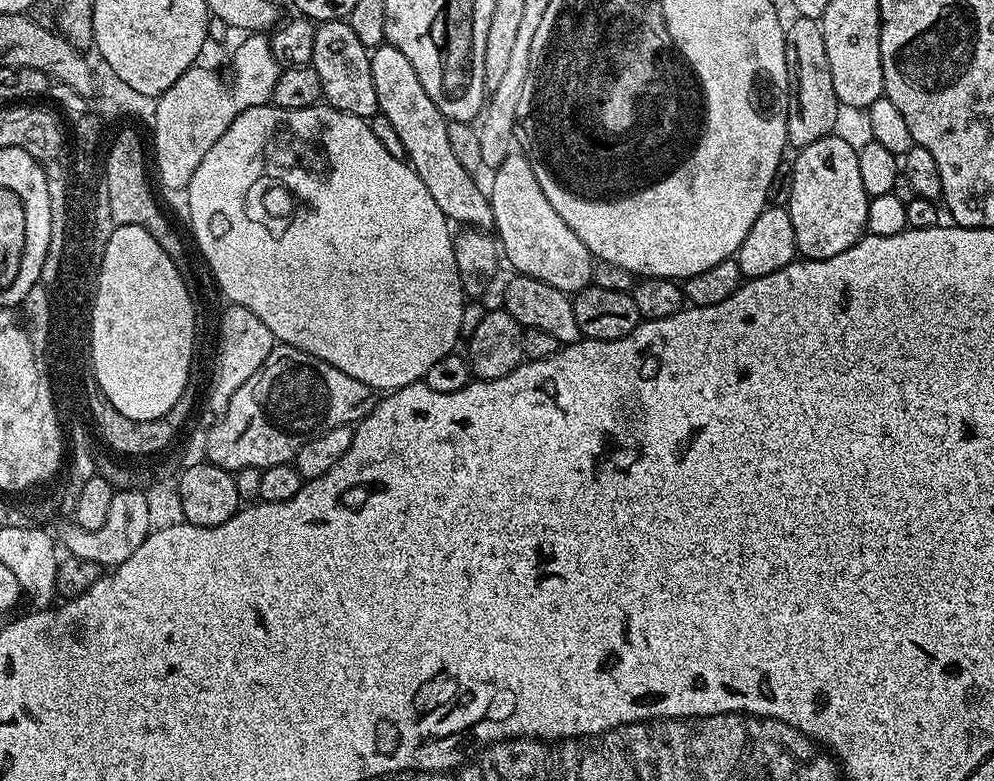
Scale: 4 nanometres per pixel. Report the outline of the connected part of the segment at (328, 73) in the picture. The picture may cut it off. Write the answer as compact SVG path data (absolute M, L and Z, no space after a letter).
M347 19L326 20L316 24L312 68L322 82L322 100L339 112L371 118L379 113L378 94L374 94L374 74L370 74L372 57L369 49L358 42L358 34L350 30Z

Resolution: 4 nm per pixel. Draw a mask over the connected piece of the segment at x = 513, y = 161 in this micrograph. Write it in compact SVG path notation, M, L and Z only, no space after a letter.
M511 154L505 158L491 173L492 188L488 192L488 200L492 203L494 214L494 232L502 249L503 259L509 260L516 267L515 271L522 276L529 276L538 282L546 282L546 286L554 286L558 290L575 294L592 284L592 266L594 257L591 250L562 222L562 217L550 206L546 194L542 194L542 186L538 186L538 178L534 178L534 170L530 170L530 162L523 154Z

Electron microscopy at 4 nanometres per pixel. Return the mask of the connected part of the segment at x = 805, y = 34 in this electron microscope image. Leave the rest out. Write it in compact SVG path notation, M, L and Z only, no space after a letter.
M797 15L796 21L784 29L784 53L788 67L788 142L799 150L818 142L818 138L833 135L837 131L836 119L842 113L842 105L834 94L834 78L830 78L830 58L826 58L826 42L822 42L822 30L817 21Z

